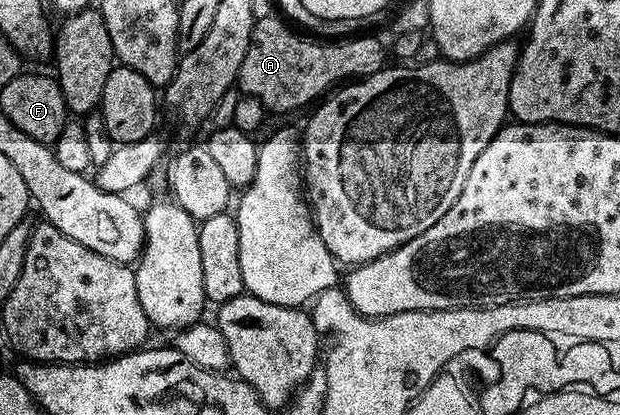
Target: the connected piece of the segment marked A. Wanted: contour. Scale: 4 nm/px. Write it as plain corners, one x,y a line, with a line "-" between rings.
264,16
254,23
251,46
247,50
247,58
243,58
237,84
246,97
257,99
270,113
293,112
304,104
312,105
334,86
350,78
370,76
386,67
386,45
384,48
373,36
361,34
356,38
341,38
336,42
320,44
317,40
308,40
307,37
300,36
305,34
294,30
284,19
281,21
273,16

